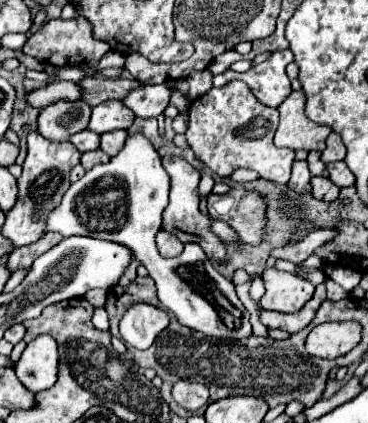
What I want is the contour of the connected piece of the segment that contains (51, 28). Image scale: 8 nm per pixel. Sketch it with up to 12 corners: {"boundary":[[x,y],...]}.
{"boundary":[[84,17],[50,19],[22,47],[54,67],[100,61]]}

